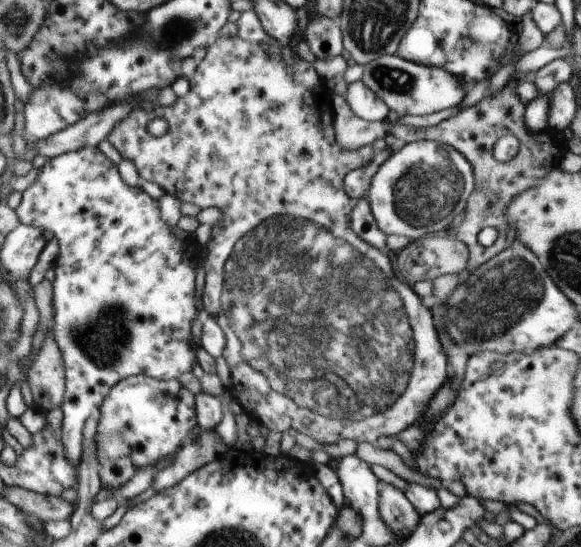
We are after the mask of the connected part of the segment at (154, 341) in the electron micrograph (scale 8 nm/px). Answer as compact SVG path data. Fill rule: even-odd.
M84 147L77 151L70 151L60 156L48 159L42 168L42 173L38 179L22 192L22 200L16 209L22 224L34 225L42 230L52 231L58 240L59 254L55 269L55 279L53 280L55 317L52 327L58 346L62 349L63 359L67 374L67 389L65 399L61 405L64 412L64 445L66 457L70 459L74 466L81 465L83 459L83 439L86 423L93 416L93 412L100 410L100 406L108 398L114 387L121 380L128 377L148 375L162 380L172 380L182 378L187 372L192 372L196 352L192 346L196 346L192 338L192 320L198 316L198 304L194 298L196 292L196 270L192 268L192 262L184 250L184 244L170 232L170 226L162 220L160 216L160 206L156 199L152 199L144 193L140 187L135 189L122 178L120 168L96 147Z

